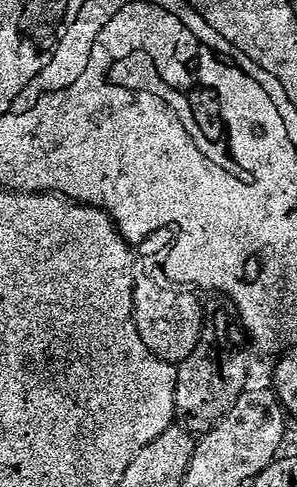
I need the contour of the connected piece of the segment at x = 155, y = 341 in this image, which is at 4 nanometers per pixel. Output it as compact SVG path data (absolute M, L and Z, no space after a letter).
M163 227L158 229L158 233L150 233L150 237L139 244L140 256L136 260L136 269L140 274L134 281L134 321L138 325L138 337L142 337L146 349L150 349L154 357L173 365L184 363L186 357L198 349L204 328L204 303L195 290L175 291L170 284L152 275L144 275L144 271L152 271L156 267L155 261L148 255L160 255L163 251L173 250L176 236L177 232L173 228Z

